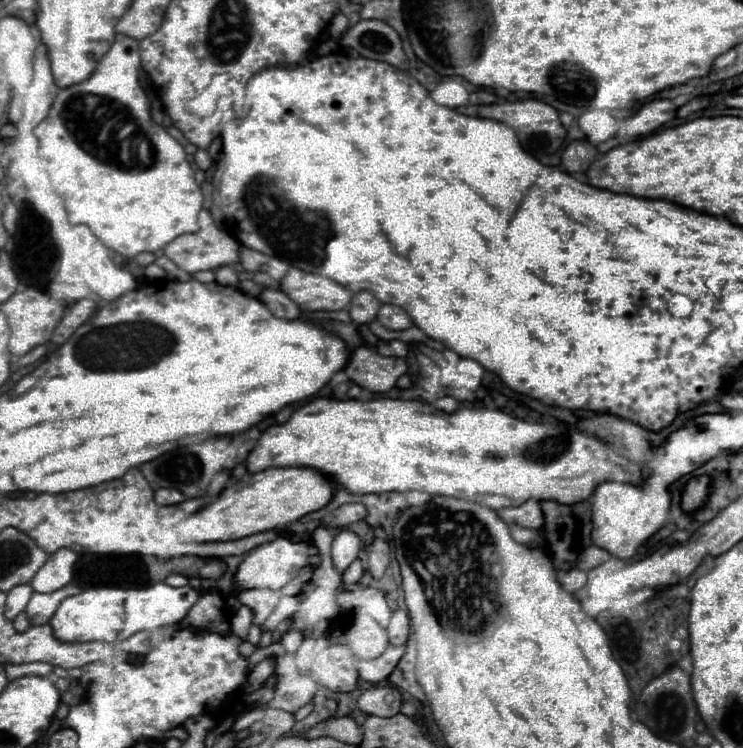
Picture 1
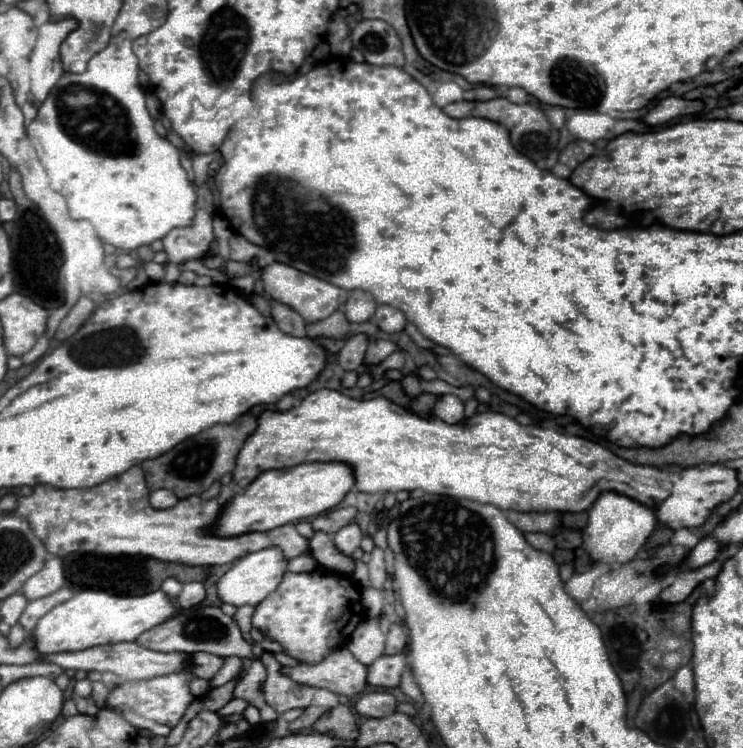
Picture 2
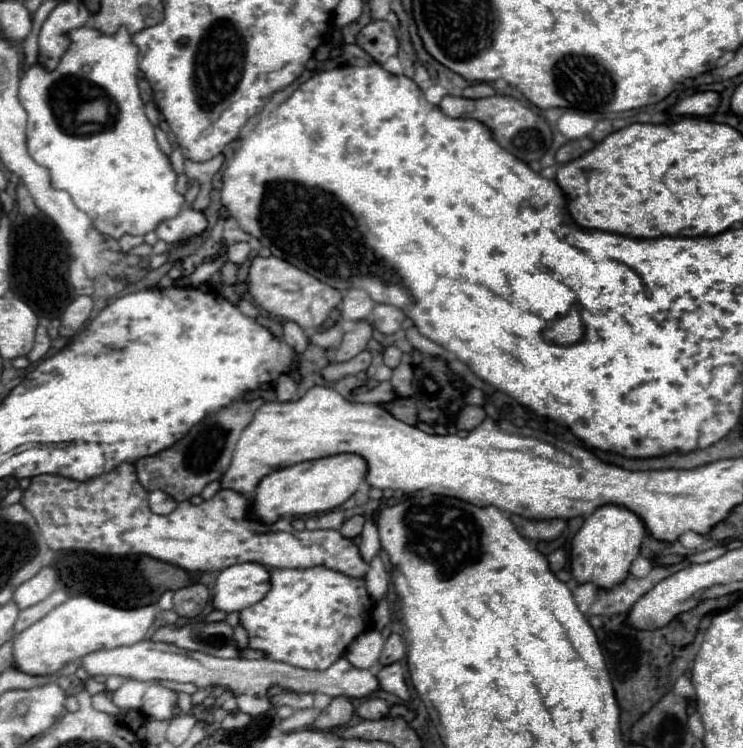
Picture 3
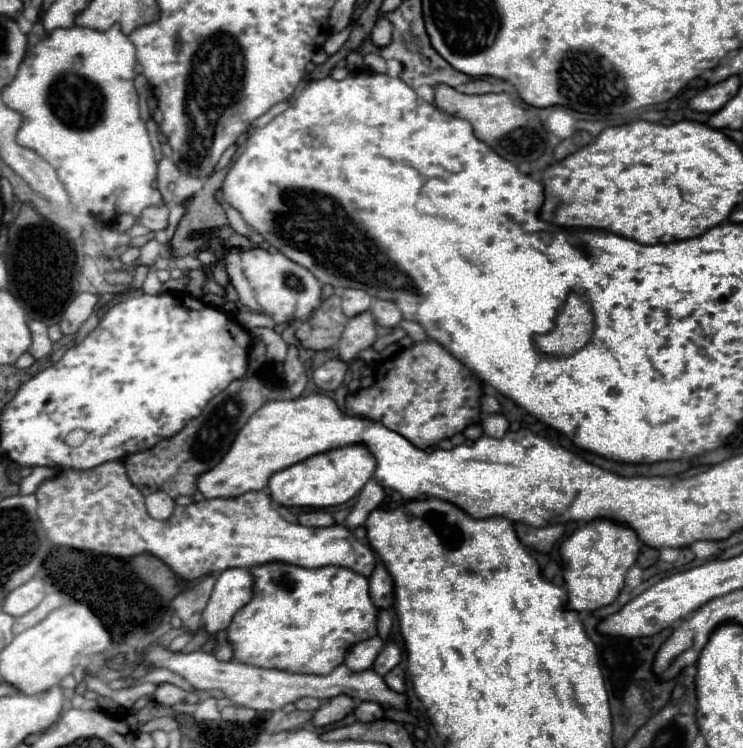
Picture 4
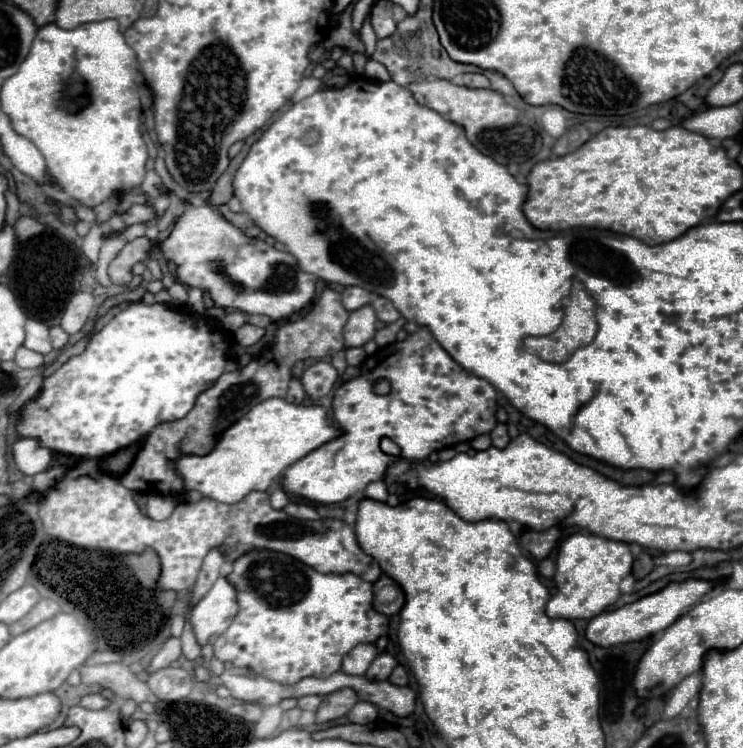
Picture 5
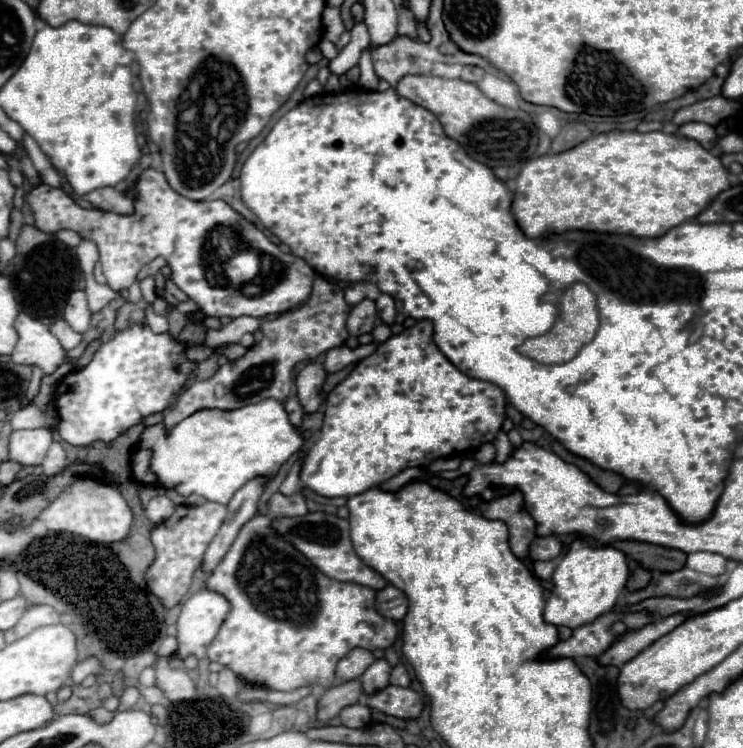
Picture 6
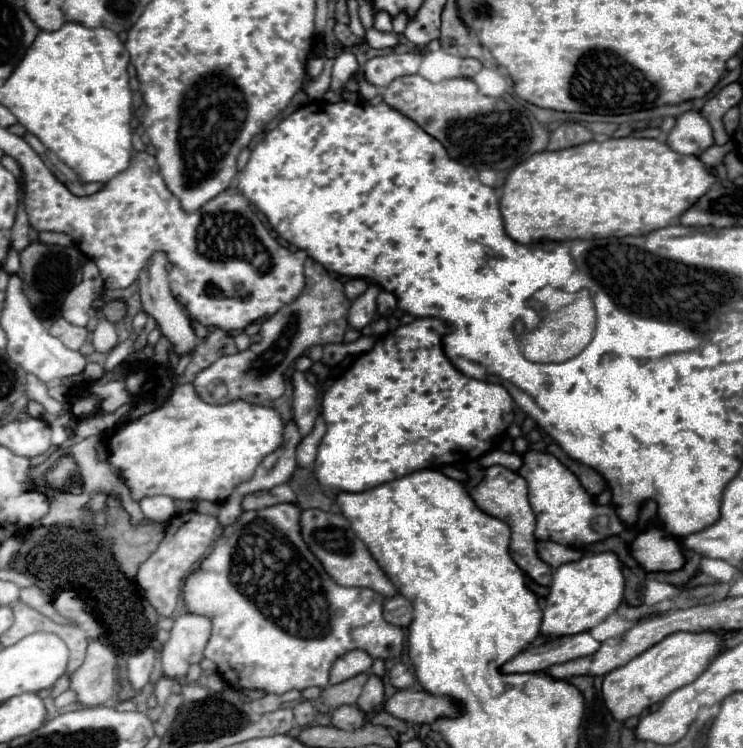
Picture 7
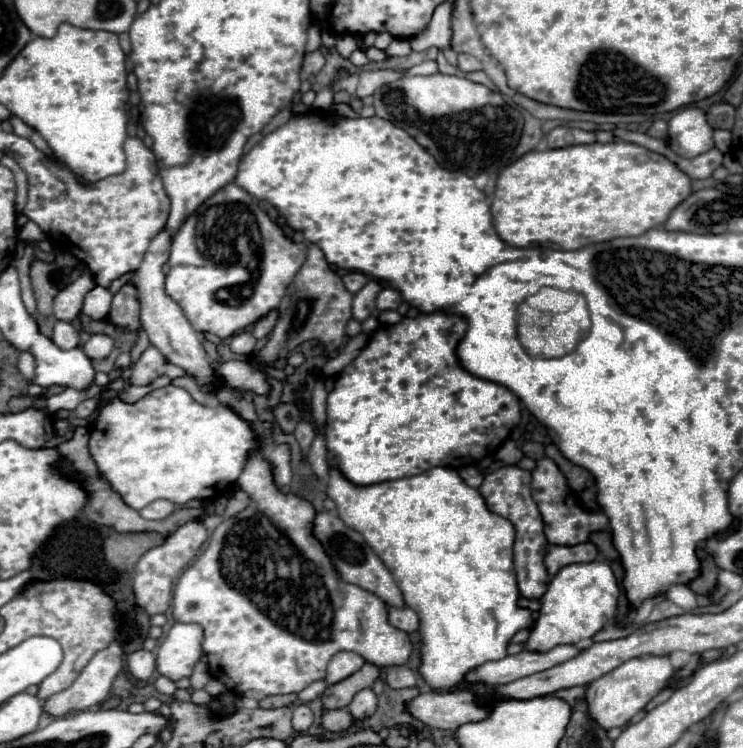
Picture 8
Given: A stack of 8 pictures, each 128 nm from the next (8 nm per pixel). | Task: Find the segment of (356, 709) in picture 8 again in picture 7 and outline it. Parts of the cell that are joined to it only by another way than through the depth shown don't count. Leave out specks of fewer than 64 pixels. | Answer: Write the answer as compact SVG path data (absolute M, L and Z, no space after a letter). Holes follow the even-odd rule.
M370 676L368 682L364 684L362 688L362 694L356 702L356 706L362 710L362 712L372 712L372 708L376 708L384 698L384 684L378 676Z

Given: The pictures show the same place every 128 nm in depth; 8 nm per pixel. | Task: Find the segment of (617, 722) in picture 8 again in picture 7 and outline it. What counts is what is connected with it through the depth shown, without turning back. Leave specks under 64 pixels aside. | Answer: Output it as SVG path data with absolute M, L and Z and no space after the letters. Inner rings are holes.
M676 632L662 642L648 648L644 654L630 660L626 666L612 670L604 676L602 682L602 698L604 706L612 714L616 722L624 722L628 718L640 716L646 708L658 704L674 690L694 682L702 670L718 656L722 646L722 632L702 632L702 634L690 634L690 632Z

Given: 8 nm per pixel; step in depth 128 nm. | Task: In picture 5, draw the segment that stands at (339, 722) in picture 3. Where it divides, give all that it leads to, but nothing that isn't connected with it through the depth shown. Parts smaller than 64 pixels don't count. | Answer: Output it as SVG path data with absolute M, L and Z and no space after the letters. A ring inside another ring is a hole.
M352 688L332 692L332 694L324 696L324 700L316 712L316 722L324 724L324 722L330 722L330 720L336 720L336 718L348 714L356 702L358 702L358 694Z

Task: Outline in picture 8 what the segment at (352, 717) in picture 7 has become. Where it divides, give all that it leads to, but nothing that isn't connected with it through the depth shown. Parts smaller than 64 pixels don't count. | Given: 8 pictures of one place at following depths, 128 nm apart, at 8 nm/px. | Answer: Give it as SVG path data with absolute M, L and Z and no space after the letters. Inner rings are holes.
M326 710L322 716L322 728L328 732L346 732L354 718L346 710Z

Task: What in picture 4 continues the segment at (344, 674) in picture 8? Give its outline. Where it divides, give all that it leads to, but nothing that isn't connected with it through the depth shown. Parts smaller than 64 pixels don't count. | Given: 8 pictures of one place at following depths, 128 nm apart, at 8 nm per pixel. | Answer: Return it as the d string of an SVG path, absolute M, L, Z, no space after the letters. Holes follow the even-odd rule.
M378 636L366 640L366 642L358 642L354 644L348 652L346 652L346 660L344 664L354 670L354 672L362 672L368 670L374 664L374 658L378 656L378 652L382 650L382 640Z

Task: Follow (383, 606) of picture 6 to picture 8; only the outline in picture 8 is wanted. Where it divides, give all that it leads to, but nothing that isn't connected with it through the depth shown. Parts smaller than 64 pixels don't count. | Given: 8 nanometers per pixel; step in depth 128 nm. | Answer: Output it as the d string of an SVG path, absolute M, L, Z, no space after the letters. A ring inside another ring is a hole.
M390 608L388 610L388 620L390 620L390 624L394 626L394 628L398 628L398 630L402 630L402 632L416 632L418 630L418 626L420 626L420 620L418 620L418 616L414 614L414 610L410 610L410 608L402 608L402 610L394 610L394 608Z

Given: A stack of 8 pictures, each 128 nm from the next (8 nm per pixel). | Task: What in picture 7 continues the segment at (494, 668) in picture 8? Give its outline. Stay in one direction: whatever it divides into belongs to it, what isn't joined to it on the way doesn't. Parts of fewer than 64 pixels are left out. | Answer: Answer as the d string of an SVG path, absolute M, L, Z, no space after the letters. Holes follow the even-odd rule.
M590 632L564 636L558 640L552 640L542 646L534 646L530 650L524 650L516 654L512 660L502 664L502 674L526 674L526 672L544 672L546 668L554 664L564 664L574 658L590 656L598 650L600 642L596 642Z

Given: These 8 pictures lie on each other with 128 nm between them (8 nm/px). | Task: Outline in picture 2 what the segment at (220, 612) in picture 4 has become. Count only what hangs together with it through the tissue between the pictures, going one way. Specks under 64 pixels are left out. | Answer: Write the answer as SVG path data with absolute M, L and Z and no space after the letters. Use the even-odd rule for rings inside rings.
M266 548L266 550L260 550L260 552L246 554L218 580L218 584L216 584L218 598L226 604L236 606L236 608L240 608L244 604L256 606L270 592L276 590L276 586L282 580L282 574L286 572L286 564L288 564L288 560L282 556L282 552L278 548Z

